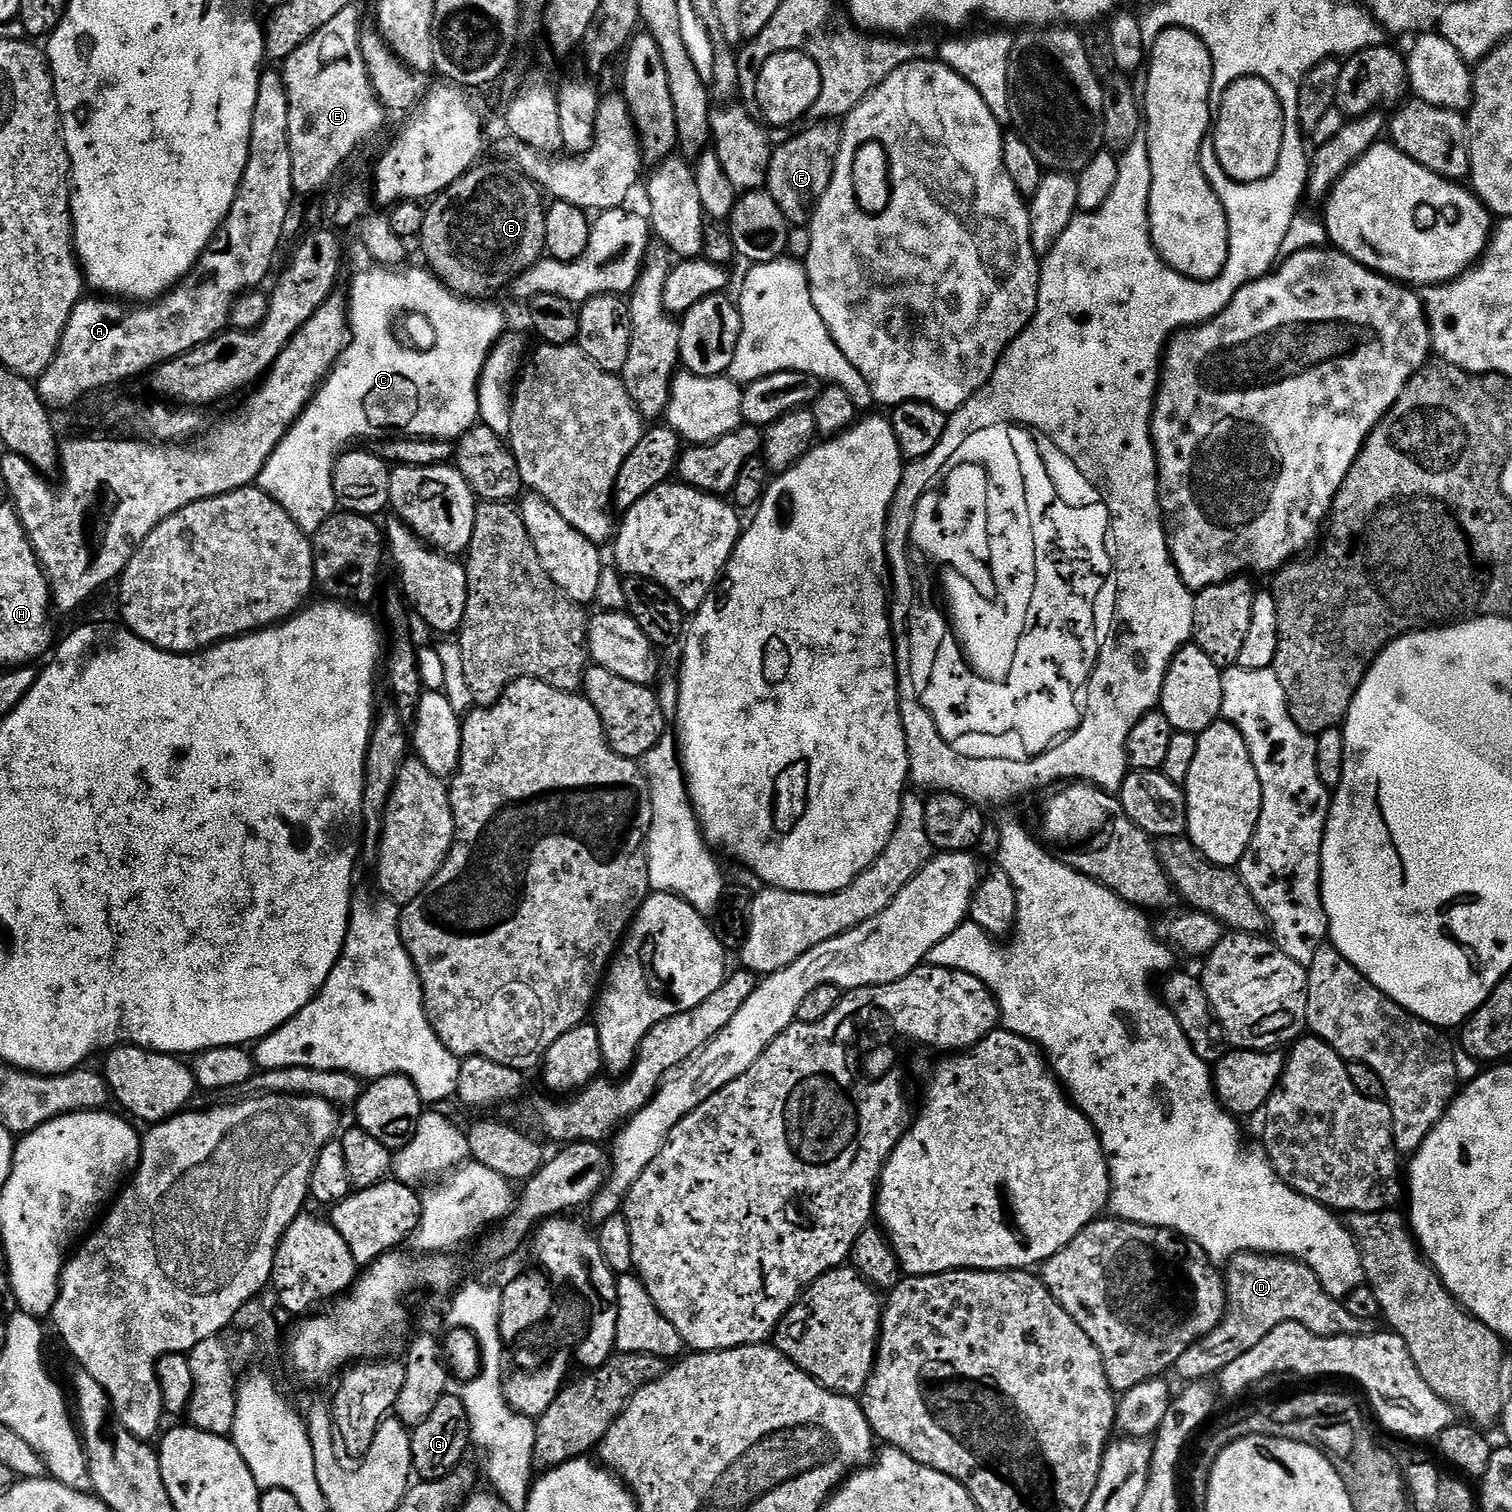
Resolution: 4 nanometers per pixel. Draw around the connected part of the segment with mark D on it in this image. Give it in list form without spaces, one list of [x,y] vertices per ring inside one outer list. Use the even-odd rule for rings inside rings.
[[[1243,1251],[1232,1257],[1227,1268],[1226,1287],[1231,1304],[1230,1311],[1207,1338],[1201,1340],[1199,1344],[1193,1344],[1186,1350],[1186,1354],[1182,1354],[1182,1358],[1178,1358],[1174,1372],[1175,1375],[1180,1375],[1184,1382],[1215,1377],[1223,1372],[1226,1366],[1230,1366],[1234,1358],[1242,1358],[1246,1350],[1254,1350],[1258,1342],[1262,1342],[1272,1330],[1286,1322],[1298,1322],[1319,1336],[1371,1336],[1374,1331],[1373,1321],[1354,1318],[1347,1303],[1330,1295],[1322,1286],[1322,1282],[1318,1282],[1318,1274],[1314,1274],[1314,1270],[1310,1270],[1310,1266],[1306,1266],[1301,1260]]]

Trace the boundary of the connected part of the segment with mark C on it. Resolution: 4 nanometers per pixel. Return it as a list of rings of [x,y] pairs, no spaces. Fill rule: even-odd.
[[[372,266],[369,272],[357,274],[350,295],[348,345],[299,420],[284,435],[282,442],[278,442],[260,475],[259,488],[277,500],[286,514],[294,518],[296,525],[309,534],[315,534],[322,522],[337,511],[336,491],[332,488],[334,458],[351,445],[348,444],[351,440],[363,438],[364,424],[393,424],[398,430],[396,432],[405,437],[456,442],[480,419],[480,375],[492,348],[505,335],[504,316],[496,308],[487,308],[487,303],[457,296],[431,271],[410,267],[393,270],[391,267]],[[396,308],[430,309],[439,314],[441,333],[434,352],[428,356],[412,356],[412,352],[396,348],[392,336],[388,336],[388,316],[392,316]]]

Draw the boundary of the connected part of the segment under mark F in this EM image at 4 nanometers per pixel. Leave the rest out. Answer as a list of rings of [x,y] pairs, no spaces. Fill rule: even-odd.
[[[824,123],[828,124],[816,124],[813,128],[798,133],[793,140],[786,141],[781,148],[779,145],[768,169],[767,191],[772,193],[774,202],[778,202],[782,214],[786,214],[789,225],[792,226],[807,225],[811,221],[816,205],[828,193],[832,172],[838,167],[839,160],[836,159],[844,144],[844,132],[836,125],[839,123]]]

